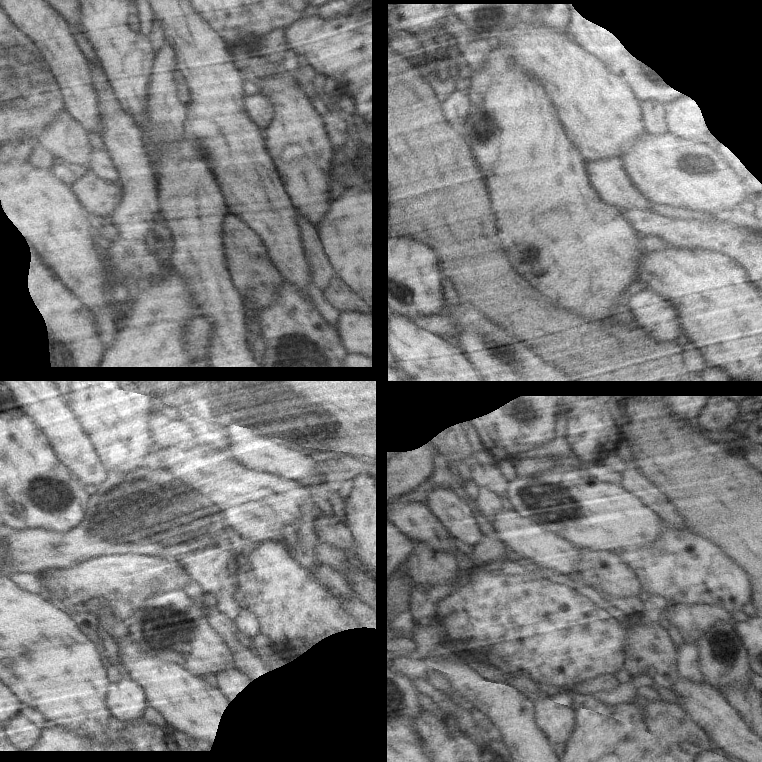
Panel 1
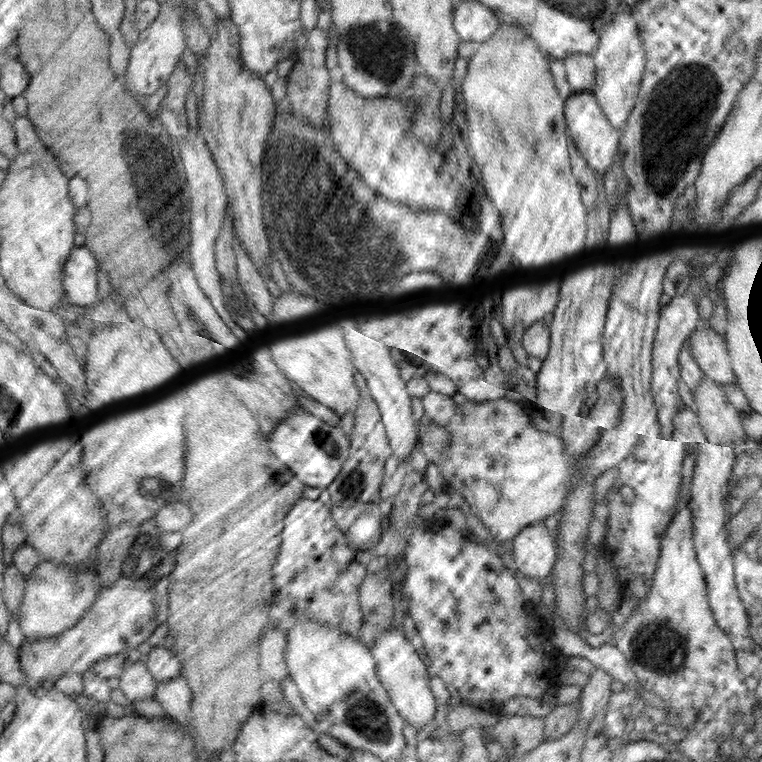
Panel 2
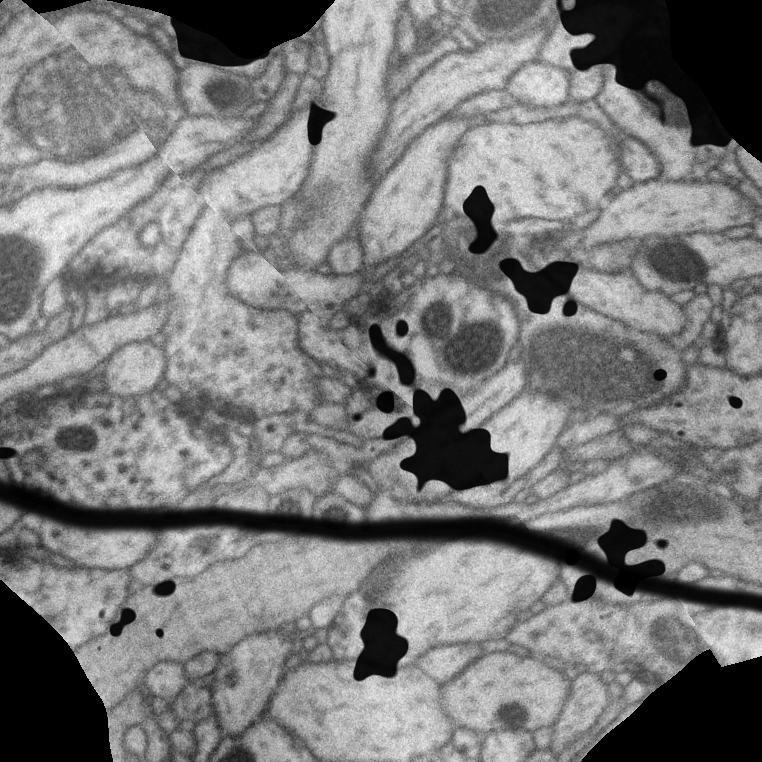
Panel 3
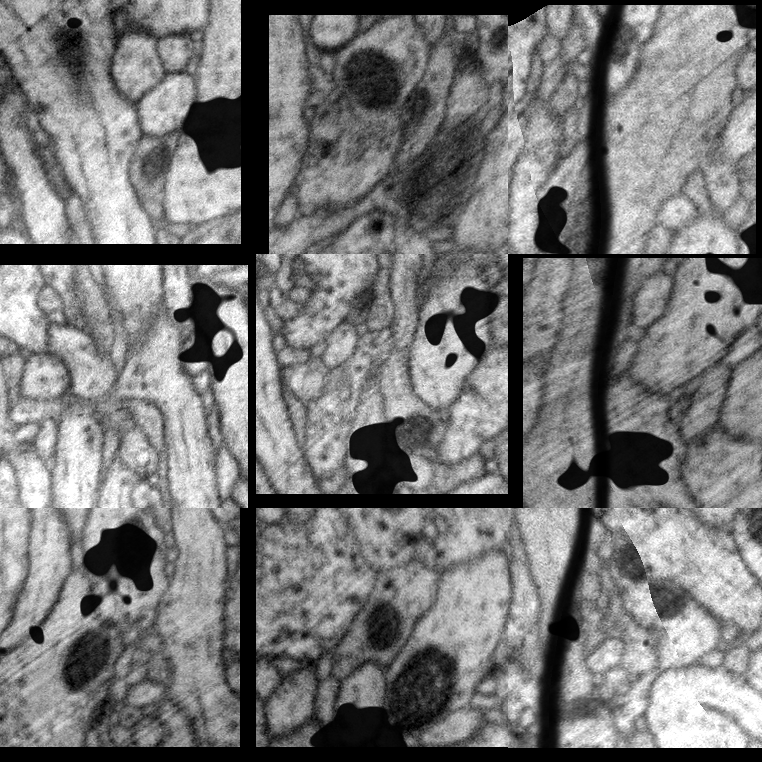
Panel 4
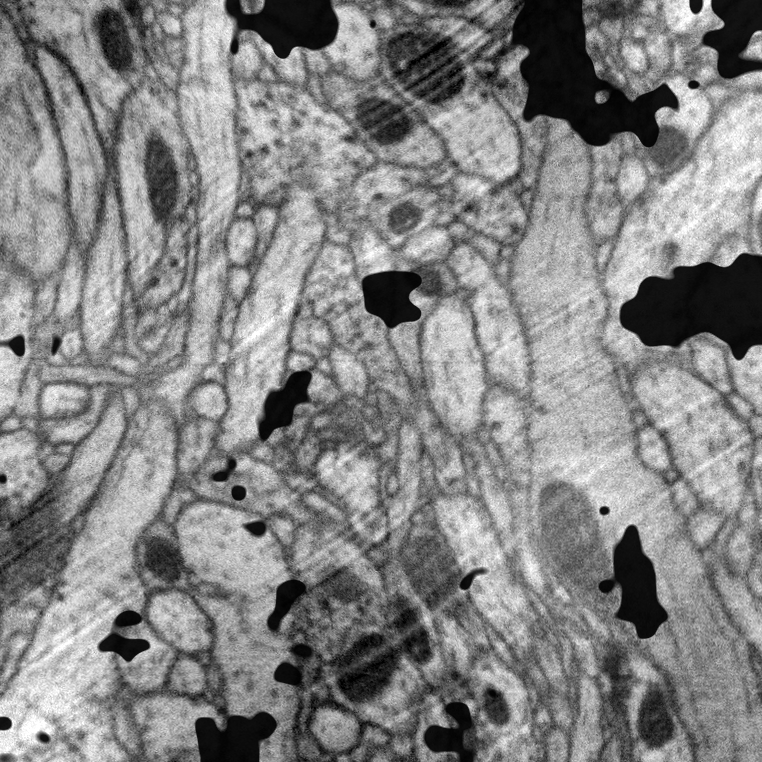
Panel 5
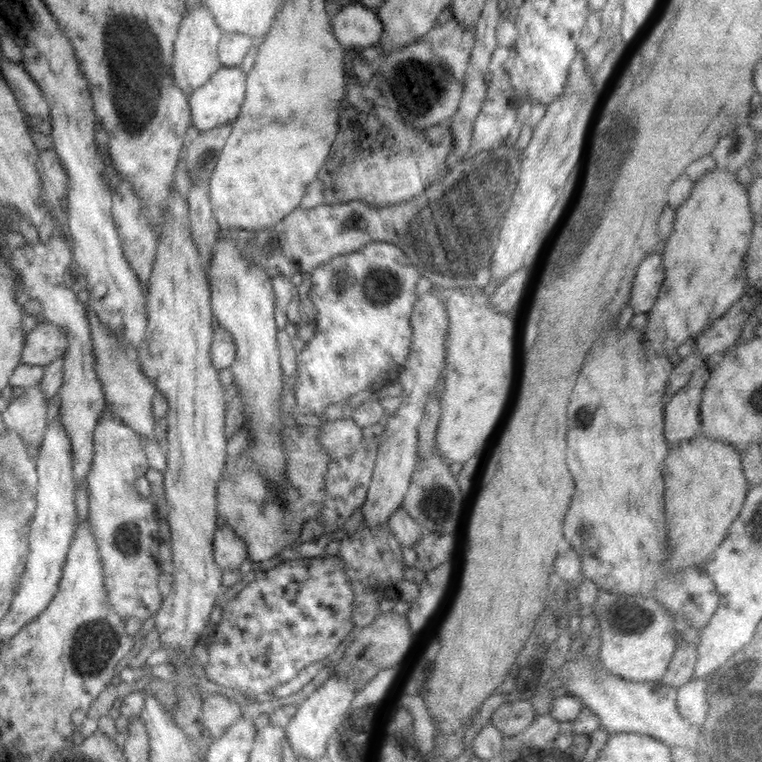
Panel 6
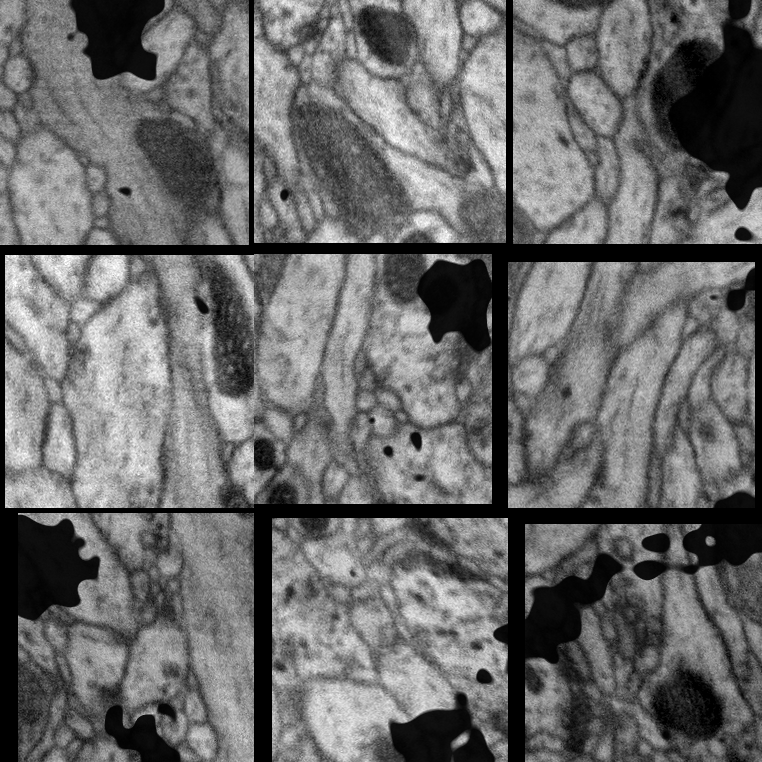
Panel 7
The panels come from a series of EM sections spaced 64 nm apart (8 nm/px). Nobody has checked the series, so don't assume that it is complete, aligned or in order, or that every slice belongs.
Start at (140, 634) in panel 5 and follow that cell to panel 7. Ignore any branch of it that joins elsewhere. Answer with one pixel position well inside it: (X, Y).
(625, 42)

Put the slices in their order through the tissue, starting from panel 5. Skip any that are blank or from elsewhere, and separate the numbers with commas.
5, 4, 6, 1, 2, 7, 3

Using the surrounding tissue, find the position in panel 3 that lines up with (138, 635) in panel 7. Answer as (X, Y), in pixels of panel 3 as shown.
(276, 693)

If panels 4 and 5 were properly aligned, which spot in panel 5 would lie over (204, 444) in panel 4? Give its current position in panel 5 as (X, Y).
(218, 319)

